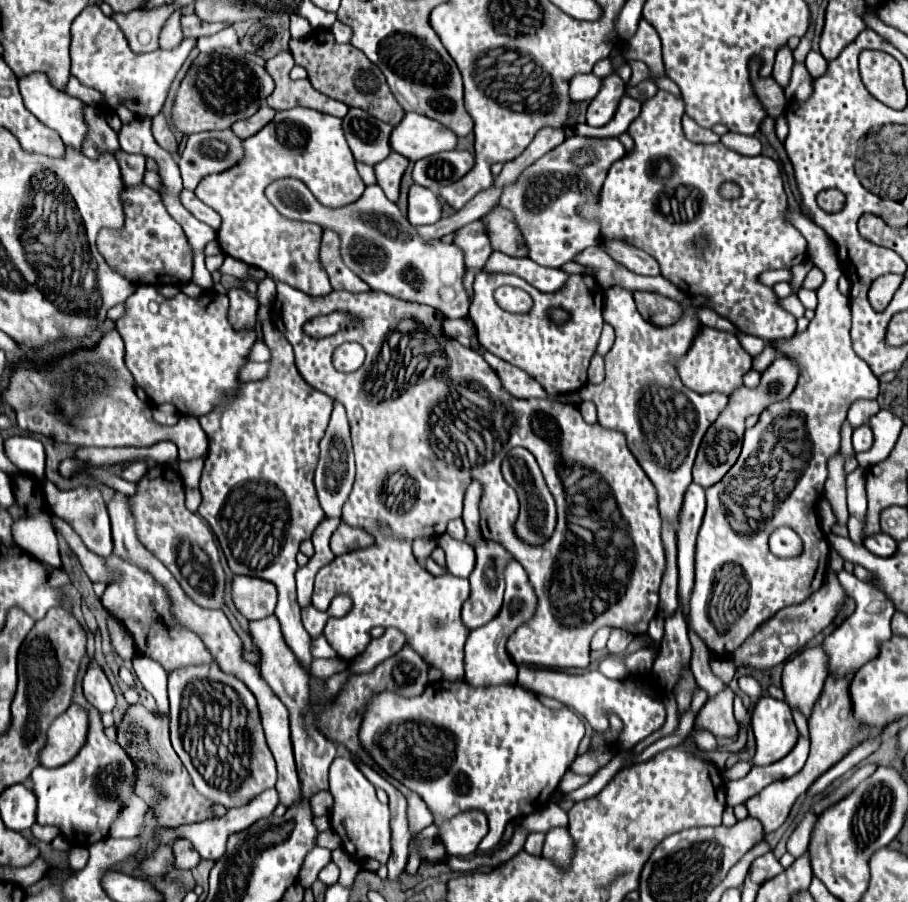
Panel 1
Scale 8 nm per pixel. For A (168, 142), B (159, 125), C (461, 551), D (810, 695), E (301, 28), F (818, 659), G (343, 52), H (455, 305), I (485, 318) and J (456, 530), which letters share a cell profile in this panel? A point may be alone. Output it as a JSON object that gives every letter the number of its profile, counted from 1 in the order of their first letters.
{"A":1,"B":1,"C":2,"D":3,"E":4,"F":3,"G":5,"H":6,"I":7,"J":8}

